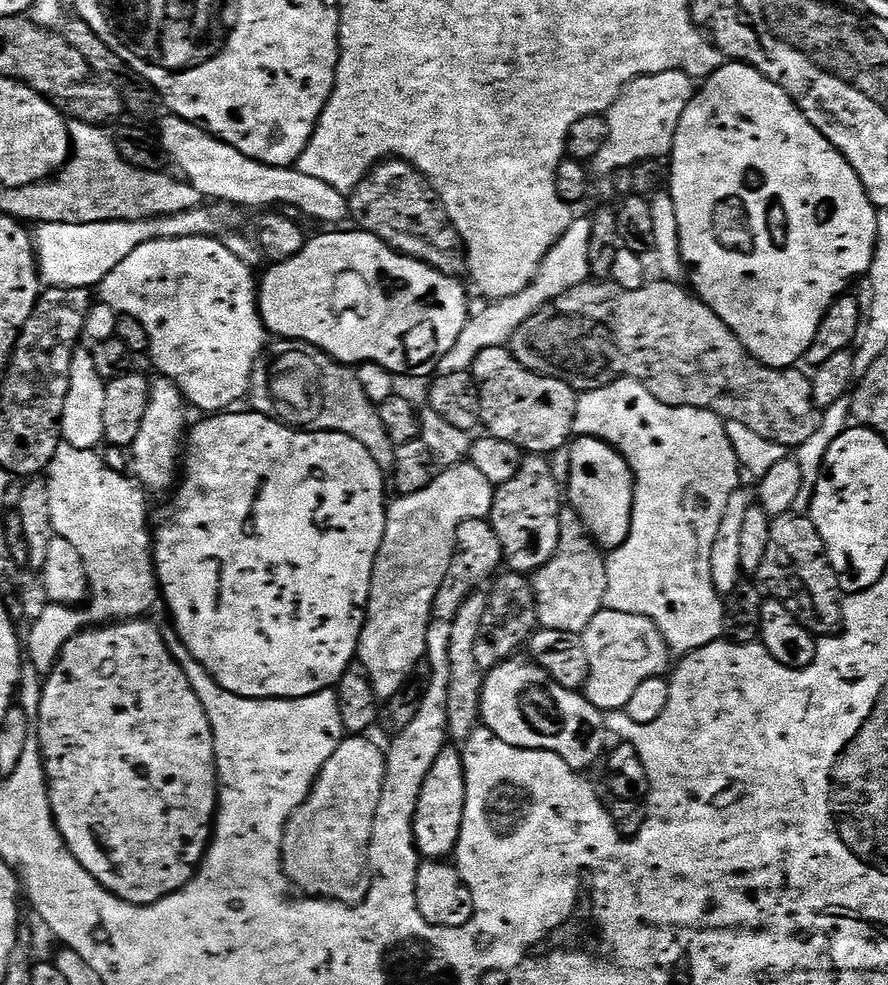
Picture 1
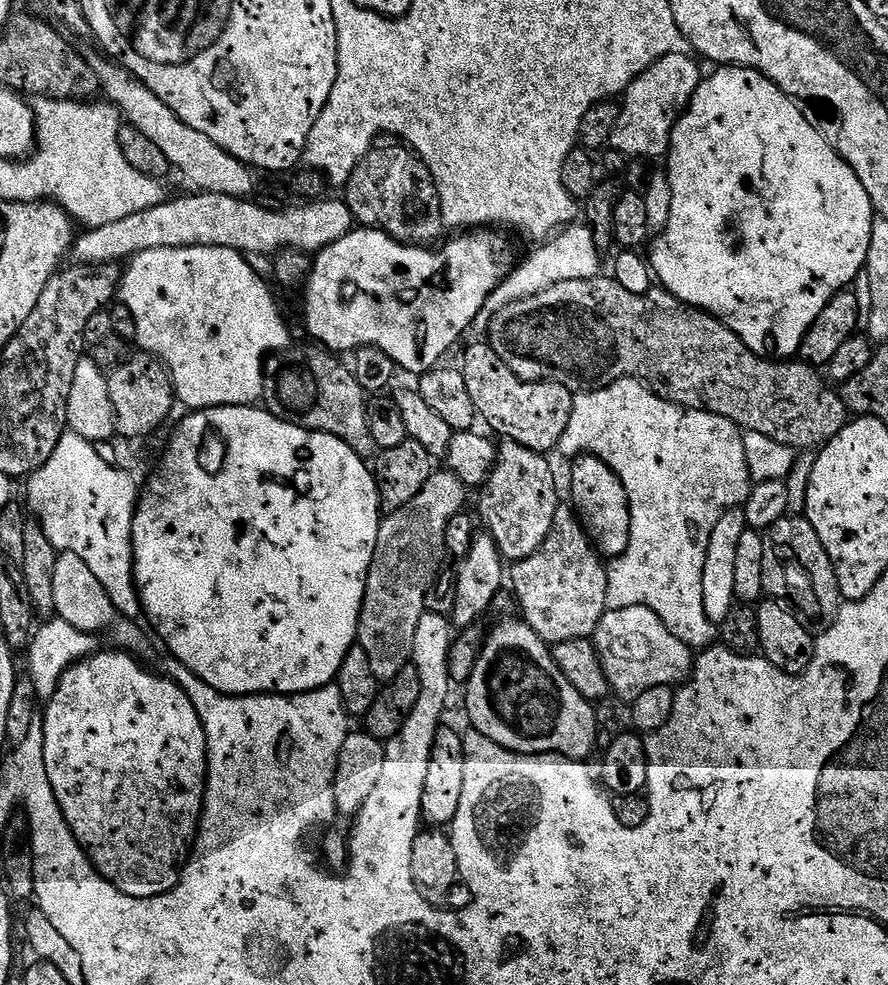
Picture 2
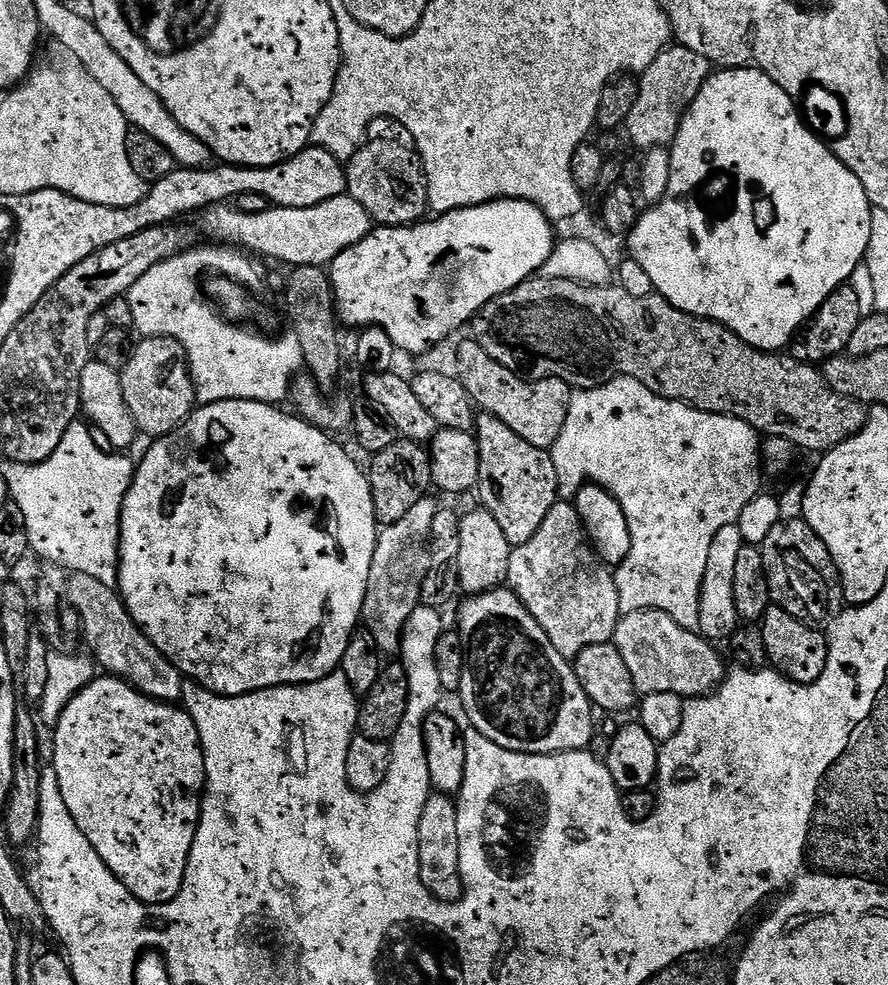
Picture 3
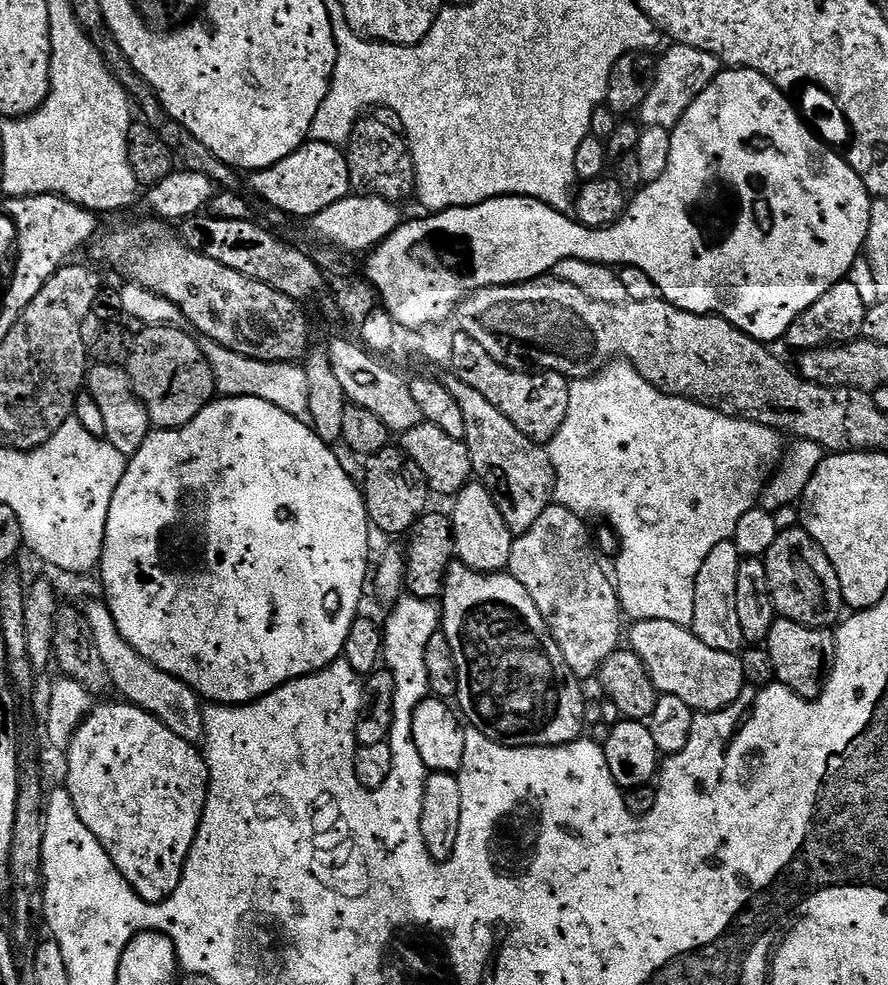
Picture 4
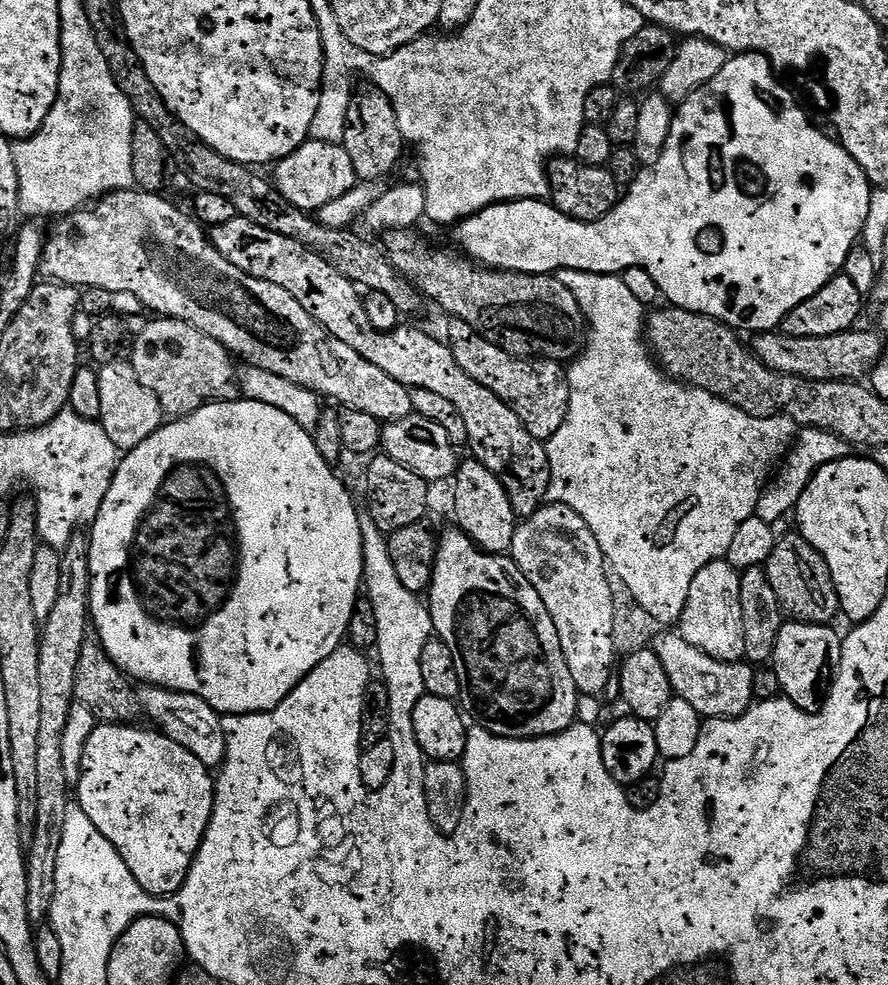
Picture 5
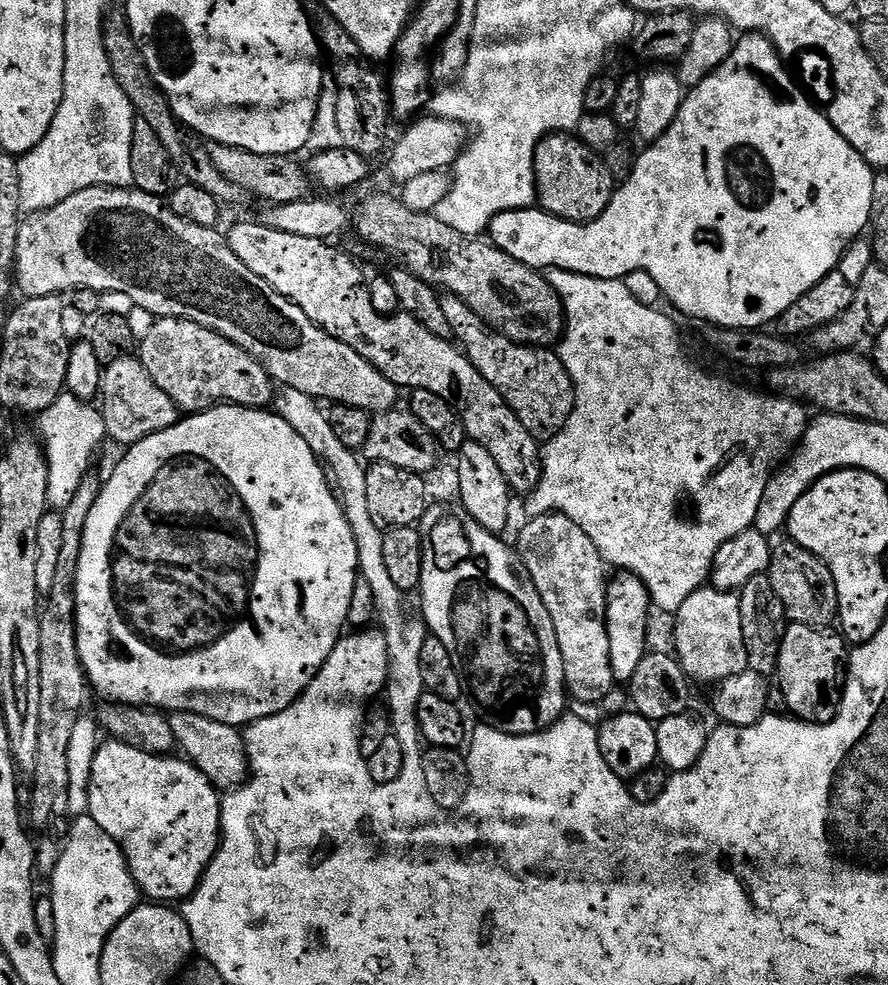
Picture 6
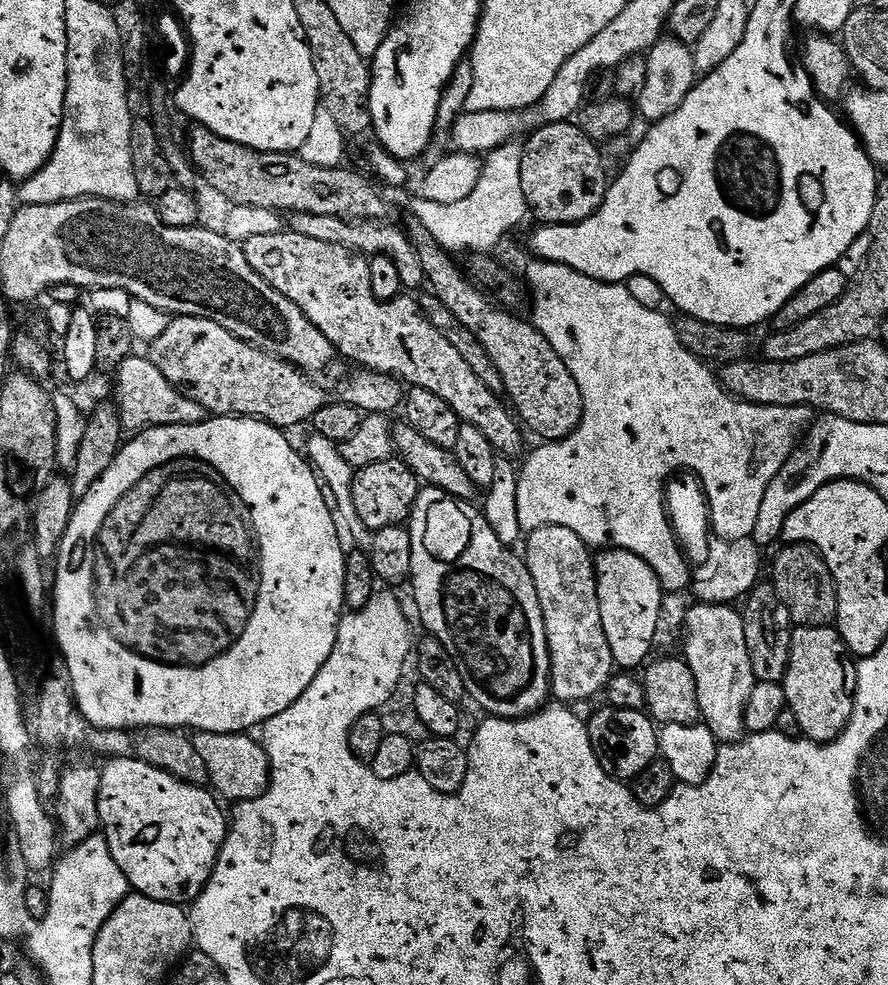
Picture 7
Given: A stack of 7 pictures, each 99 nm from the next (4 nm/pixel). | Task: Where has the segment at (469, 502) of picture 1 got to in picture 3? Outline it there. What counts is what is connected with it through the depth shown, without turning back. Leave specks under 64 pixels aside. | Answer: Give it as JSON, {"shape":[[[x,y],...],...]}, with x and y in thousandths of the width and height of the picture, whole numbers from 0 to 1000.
{"shape":[[[485,506],[472,508],[454,526],[448,526],[448,530],[434,532],[427,537],[405,627],[409,641],[421,648],[423,661],[434,667],[441,668],[449,663],[450,647],[457,631],[462,623],[474,616],[473,596],[486,574],[482,547],[492,515],[492,509]]]}

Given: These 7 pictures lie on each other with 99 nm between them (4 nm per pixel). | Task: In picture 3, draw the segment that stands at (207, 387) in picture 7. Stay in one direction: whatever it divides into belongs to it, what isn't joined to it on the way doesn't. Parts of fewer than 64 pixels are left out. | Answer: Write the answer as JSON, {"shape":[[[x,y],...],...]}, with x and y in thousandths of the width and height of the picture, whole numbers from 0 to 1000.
{"shape":[[[169,341],[157,347],[159,349],[150,352],[145,366],[135,378],[137,404],[142,404],[154,440],[162,442],[163,439],[167,445],[188,443],[202,435],[222,413],[212,360],[198,345],[186,345],[184,341]]]}

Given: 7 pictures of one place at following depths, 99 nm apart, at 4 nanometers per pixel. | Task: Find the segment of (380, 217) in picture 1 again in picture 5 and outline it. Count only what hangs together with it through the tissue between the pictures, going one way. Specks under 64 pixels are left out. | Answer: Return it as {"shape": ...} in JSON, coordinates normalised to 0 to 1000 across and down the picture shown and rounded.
{"shape":[[[418,83],[408,85],[396,94],[386,148],[390,156],[394,156],[394,164],[399,164],[402,184],[432,183],[449,169],[457,143],[444,108],[435,99],[435,95],[430,95],[430,91]]]}

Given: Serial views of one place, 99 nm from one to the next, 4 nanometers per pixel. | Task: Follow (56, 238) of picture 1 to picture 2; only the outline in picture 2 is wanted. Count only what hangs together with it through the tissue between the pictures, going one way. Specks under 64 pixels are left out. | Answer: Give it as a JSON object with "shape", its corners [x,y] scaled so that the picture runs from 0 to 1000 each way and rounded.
{"shape":[[[217,194],[217,199],[203,199],[199,203],[186,202],[185,206],[133,225],[98,232],[95,241],[83,248],[83,260],[90,268],[128,268],[143,265],[164,254],[188,252],[258,252],[265,256],[301,256],[310,258],[315,253],[333,252],[355,258],[381,246],[391,236],[398,235],[399,224],[391,206],[383,203],[357,202],[342,205],[334,211],[321,209],[315,216],[304,216],[291,209],[287,202]]]}

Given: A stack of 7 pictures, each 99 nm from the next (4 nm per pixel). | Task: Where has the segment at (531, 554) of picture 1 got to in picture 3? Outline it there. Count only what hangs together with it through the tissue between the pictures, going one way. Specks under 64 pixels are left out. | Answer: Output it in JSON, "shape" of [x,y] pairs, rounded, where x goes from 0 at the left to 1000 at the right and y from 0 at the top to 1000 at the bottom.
{"shape":[[[548,420],[537,421],[534,442],[541,466],[539,511],[556,522],[561,534],[565,534],[565,542],[570,542],[570,550],[579,554],[597,550],[631,504],[620,458],[597,453],[597,449],[583,445],[574,432]]]}

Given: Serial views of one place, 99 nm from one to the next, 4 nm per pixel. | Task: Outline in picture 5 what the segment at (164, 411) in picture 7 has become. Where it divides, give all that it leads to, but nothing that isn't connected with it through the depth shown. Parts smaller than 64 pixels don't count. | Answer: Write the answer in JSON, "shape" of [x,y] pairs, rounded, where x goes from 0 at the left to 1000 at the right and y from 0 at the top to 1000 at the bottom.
{"shape":[[[144,365],[124,368],[111,375],[109,384],[111,403],[115,408],[111,430],[124,441],[124,449],[128,449],[132,457],[154,455],[169,441],[179,437],[187,423],[178,404],[155,388],[155,380],[151,380]]]}

